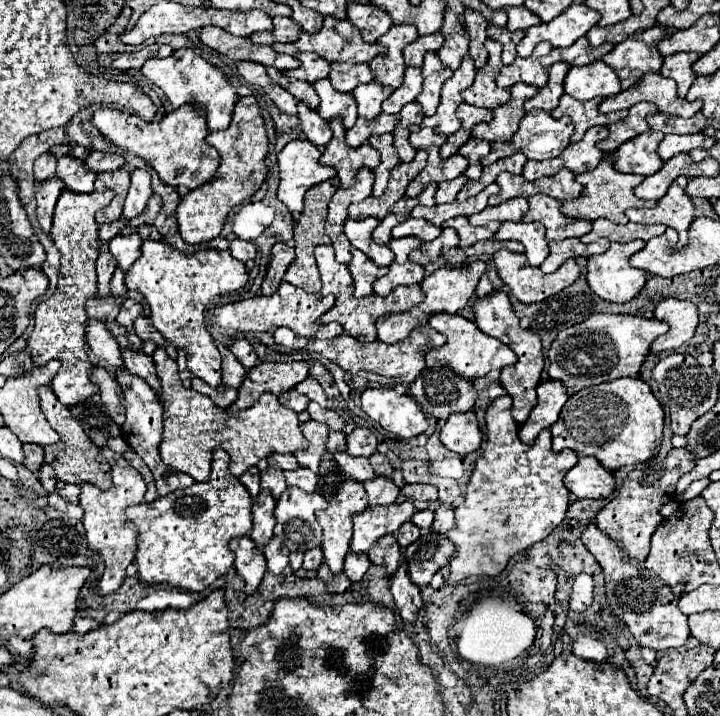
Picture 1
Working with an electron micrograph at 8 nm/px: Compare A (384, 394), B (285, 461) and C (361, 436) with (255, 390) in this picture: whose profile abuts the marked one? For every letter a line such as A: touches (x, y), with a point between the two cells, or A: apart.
A: apart
B: apart
C: apart

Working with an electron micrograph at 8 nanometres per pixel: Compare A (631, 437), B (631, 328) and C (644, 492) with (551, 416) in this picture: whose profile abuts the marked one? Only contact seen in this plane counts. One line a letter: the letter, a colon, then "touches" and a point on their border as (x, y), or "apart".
A: touches (560, 411)
B: touches (561, 383)
C: apart

